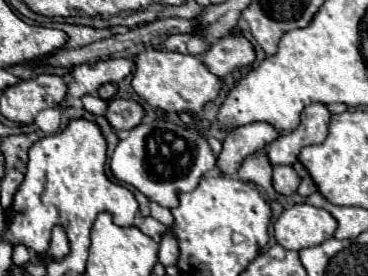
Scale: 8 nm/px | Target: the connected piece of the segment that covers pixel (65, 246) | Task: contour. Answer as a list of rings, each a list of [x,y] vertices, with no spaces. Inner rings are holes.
[[[56,225],[52,231],[52,241],[50,241],[50,251],[48,255],[52,259],[62,259],[70,252],[69,241],[66,231],[62,225]]]

